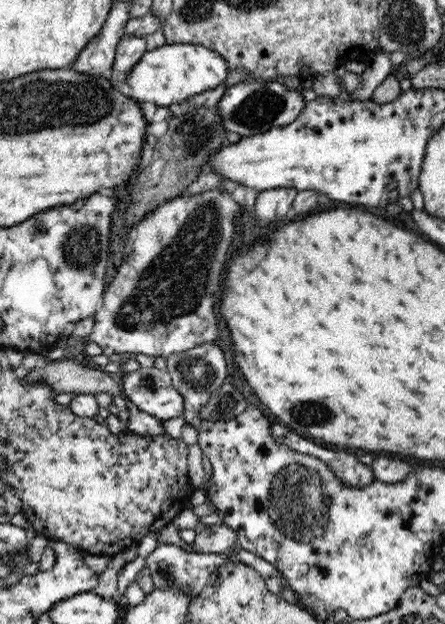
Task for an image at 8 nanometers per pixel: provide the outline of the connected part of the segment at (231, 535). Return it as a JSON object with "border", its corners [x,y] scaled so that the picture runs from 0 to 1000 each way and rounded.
{"border":[[[467,841],[443,854],[431,872],[422,877],[429,883],[456,888],[501,888],[533,877],[533,857],[510,841]]]}

